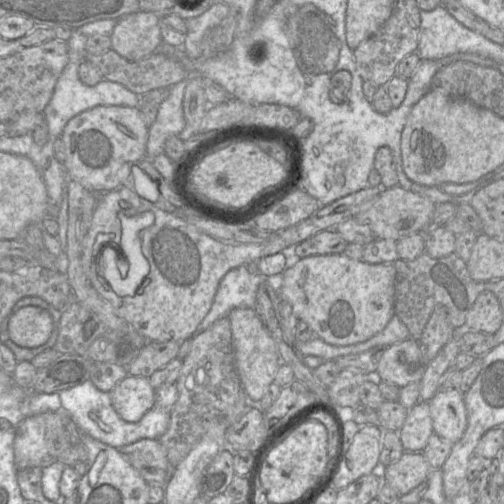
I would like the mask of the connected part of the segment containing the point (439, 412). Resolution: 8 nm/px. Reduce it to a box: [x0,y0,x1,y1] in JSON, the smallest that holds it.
[429,390,467,443]

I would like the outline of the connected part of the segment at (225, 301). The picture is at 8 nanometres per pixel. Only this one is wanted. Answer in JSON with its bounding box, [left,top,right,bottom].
[195,266,266,334]

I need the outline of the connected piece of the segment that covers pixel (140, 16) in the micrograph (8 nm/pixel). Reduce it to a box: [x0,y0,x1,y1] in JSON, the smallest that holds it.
[111,12,162,62]

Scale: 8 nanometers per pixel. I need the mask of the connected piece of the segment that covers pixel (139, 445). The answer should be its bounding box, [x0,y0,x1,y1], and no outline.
[118,439,174,486]

